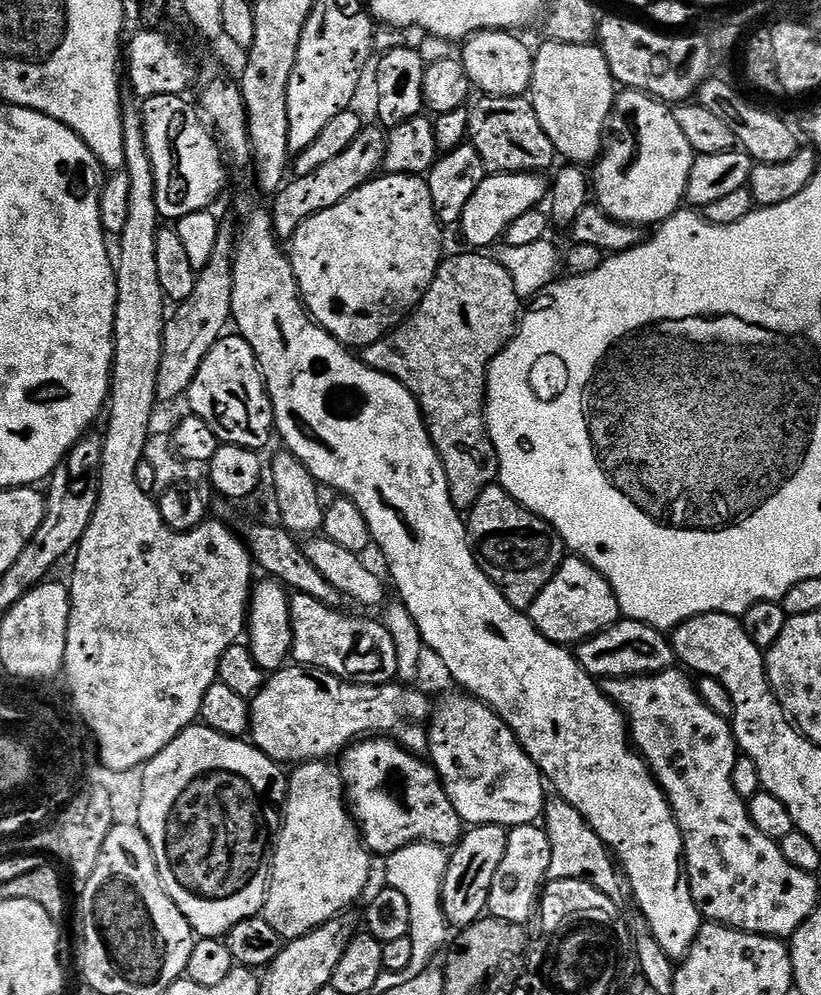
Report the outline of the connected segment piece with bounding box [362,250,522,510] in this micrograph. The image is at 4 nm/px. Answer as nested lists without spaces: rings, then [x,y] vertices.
[[[476,250],[465,253],[465,256],[452,256],[449,260],[447,257],[441,263],[415,312],[387,336],[363,349],[362,359],[366,366],[392,376],[406,386],[408,393],[416,399],[428,427],[428,436],[446,470],[450,498],[456,508],[470,510],[474,502],[478,502],[478,494],[497,483],[500,475],[498,454],[488,433],[486,415],[488,366],[516,335],[522,315],[522,299],[510,274],[491,255]]]

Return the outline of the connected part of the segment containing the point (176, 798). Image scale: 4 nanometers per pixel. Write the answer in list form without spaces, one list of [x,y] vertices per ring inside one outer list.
[[[197,722],[191,728],[183,728],[174,738],[174,742],[170,742],[170,746],[166,746],[166,750],[162,750],[153,760],[149,760],[142,769],[142,775],[144,775],[144,781],[140,784],[138,827],[142,830],[146,842],[150,842],[150,850],[154,854],[154,862],[158,866],[162,886],[170,894],[170,898],[176,903],[178,910],[182,910],[182,914],[190,922],[193,933],[200,938],[224,938],[238,922],[249,920],[251,916],[261,915],[264,910],[264,899],[268,893],[270,853],[273,851],[282,819],[278,800],[276,804],[276,791],[285,783],[285,769],[266,754],[262,754],[262,750],[258,750],[255,744],[247,739],[223,736],[213,728],[206,728],[203,723]]]

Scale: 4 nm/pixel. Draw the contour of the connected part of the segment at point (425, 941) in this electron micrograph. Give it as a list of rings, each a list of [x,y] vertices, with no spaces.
[[[421,842],[408,844],[402,850],[387,857],[384,876],[387,887],[402,890],[404,897],[410,901],[410,930],[408,937],[414,942],[414,955],[410,958],[410,966],[406,966],[403,979],[418,978],[433,963],[436,951],[443,949],[449,943],[450,923],[444,916],[442,898],[442,882],[448,869],[449,853],[439,844]]]

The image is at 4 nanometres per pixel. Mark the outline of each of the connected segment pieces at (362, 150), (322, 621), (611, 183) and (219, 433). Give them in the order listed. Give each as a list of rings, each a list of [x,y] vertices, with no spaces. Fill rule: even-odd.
[[[365,126],[358,134],[354,142],[338,158],[326,162],[326,166],[314,170],[314,174],[296,176],[289,179],[279,192],[275,193],[273,204],[270,204],[272,213],[272,225],[276,228],[277,237],[281,241],[291,241],[292,236],[298,230],[298,226],[306,218],[310,218],[315,212],[326,210],[342,198],[354,194],[362,185],[368,183],[381,171],[384,163],[384,151],[386,150],[386,132],[383,127]]]
[[[301,592],[295,593],[288,605],[292,619],[290,656],[297,665],[321,668],[354,684],[390,684],[397,679],[398,654],[394,638],[390,638],[388,628],[379,619],[347,616],[344,610],[326,606],[318,602],[318,598]]]
[[[635,90],[621,91],[619,95],[617,95],[616,105],[612,107],[612,117],[608,119],[602,151],[599,153],[598,159],[594,164],[594,169],[596,168],[596,176],[594,172],[595,203],[599,204],[603,212],[610,214],[612,220],[617,220],[623,224],[638,224],[641,226],[649,226],[648,224],[652,224],[651,226],[659,226],[663,224],[665,220],[669,220],[675,212],[681,211],[688,194],[688,179],[690,178],[693,159],[694,153],[690,142],[686,142],[681,128],[678,127],[678,122],[674,122],[674,111],[669,105],[665,104],[662,100],[656,99],[655,96],[648,95],[646,92],[637,92]]]
[[[225,334],[206,354],[186,393],[191,415],[202,418],[221,444],[264,450],[274,440],[276,415],[254,350],[239,334]]]

